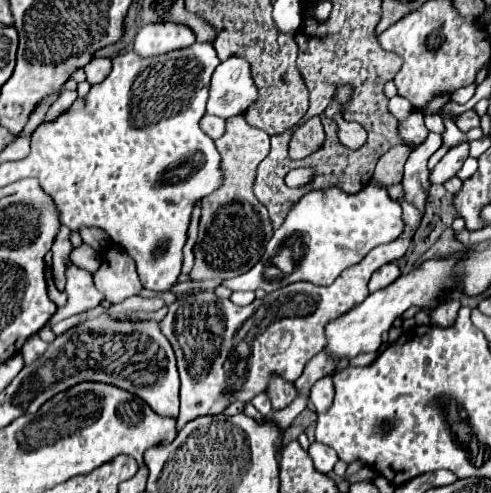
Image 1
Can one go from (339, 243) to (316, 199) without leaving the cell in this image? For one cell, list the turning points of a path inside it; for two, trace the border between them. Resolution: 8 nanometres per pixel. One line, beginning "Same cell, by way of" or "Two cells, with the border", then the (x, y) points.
Same cell, by way of (332, 239)

